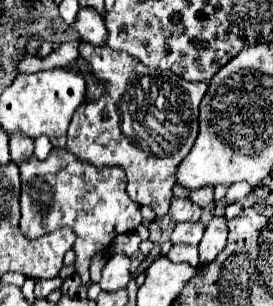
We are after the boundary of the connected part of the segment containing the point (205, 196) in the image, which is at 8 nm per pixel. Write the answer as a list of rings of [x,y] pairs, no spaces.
[[[203,187],[203,189],[197,189],[195,193],[191,191],[189,193],[189,199],[193,203],[197,203],[199,207],[207,207],[213,203],[213,187]]]

